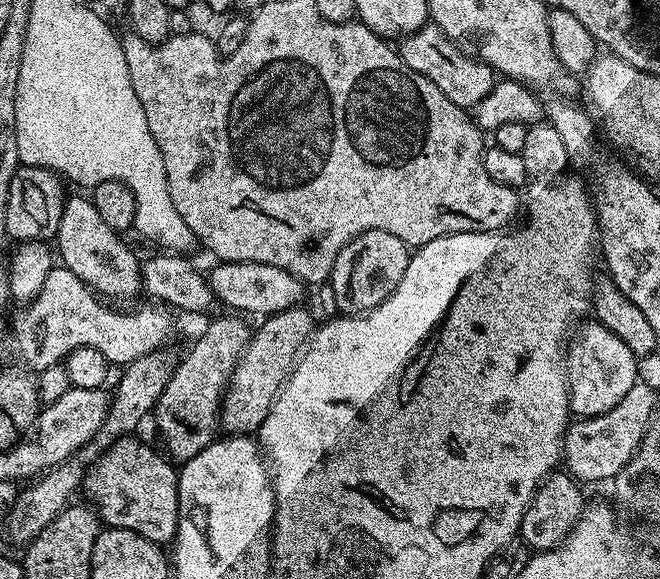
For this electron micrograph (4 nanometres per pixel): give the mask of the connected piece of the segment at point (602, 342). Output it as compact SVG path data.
M584 322L567 341L564 367L568 374L568 402L573 417L597 416L606 414L606 410L614 410L626 394L630 394L630 386L638 383L637 356L614 334L614 330L606 330L598 322Z

